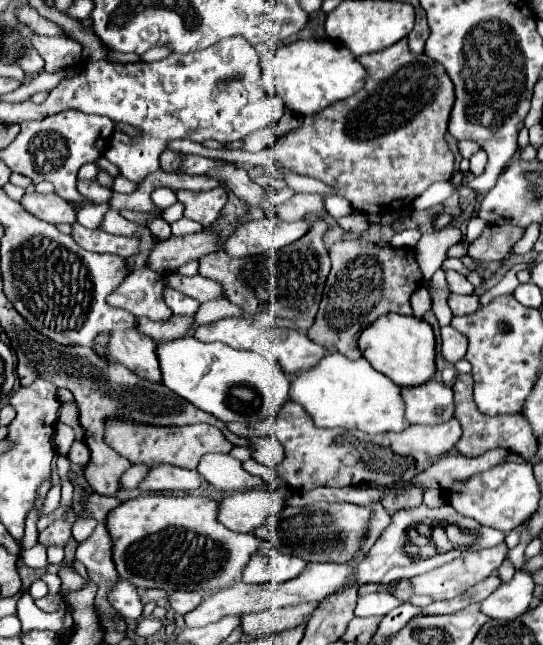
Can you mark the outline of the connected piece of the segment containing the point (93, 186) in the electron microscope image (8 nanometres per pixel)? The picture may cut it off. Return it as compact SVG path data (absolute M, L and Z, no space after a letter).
M77 182L77 190L85 198L85 202L91 206L103 204L111 198L111 190L101 186L99 182Z

